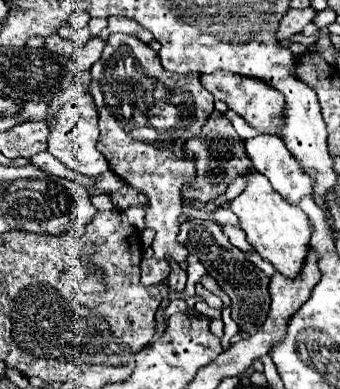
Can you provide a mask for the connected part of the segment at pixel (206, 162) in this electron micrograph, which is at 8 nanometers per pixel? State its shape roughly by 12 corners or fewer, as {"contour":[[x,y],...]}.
{"contour":[[224,113],[186,143],[198,175],[184,199],[214,201],[252,167]]}

